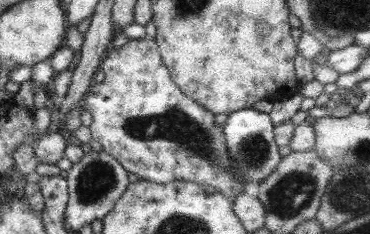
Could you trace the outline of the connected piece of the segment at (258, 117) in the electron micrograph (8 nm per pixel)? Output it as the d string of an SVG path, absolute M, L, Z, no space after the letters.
M252 107L236 110L226 117L222 130L228 156L236 164L236 167L232 167L234 176L238 182L244 182L242 186L258 185L258 182L274 172L280 162L280 156L274 140L274 126L268 114L258 112Z

